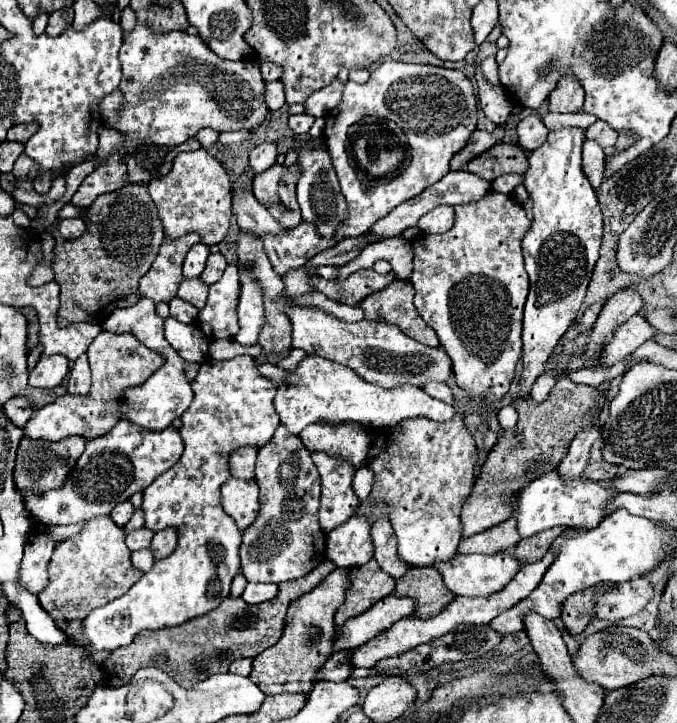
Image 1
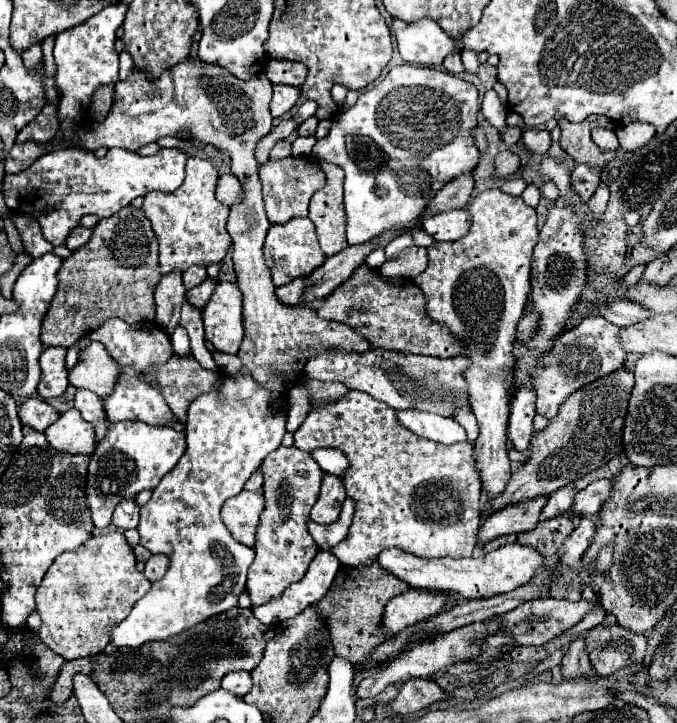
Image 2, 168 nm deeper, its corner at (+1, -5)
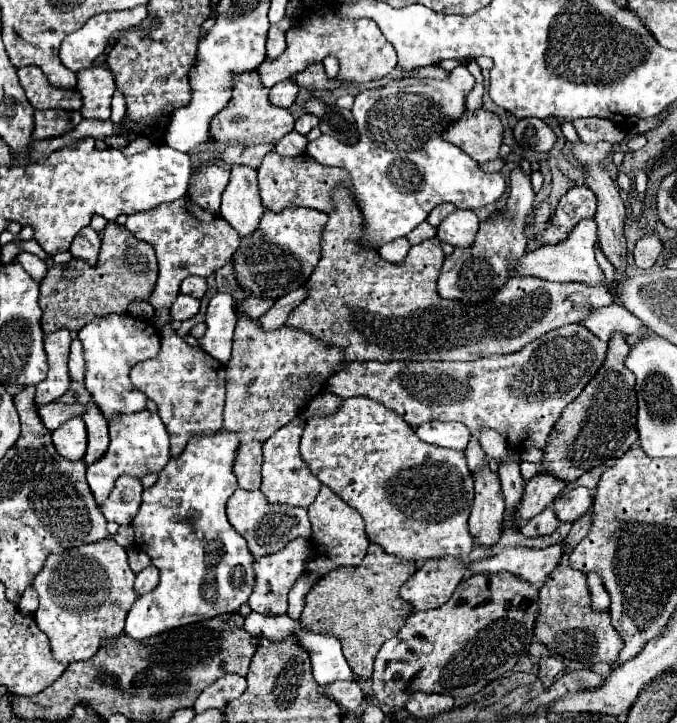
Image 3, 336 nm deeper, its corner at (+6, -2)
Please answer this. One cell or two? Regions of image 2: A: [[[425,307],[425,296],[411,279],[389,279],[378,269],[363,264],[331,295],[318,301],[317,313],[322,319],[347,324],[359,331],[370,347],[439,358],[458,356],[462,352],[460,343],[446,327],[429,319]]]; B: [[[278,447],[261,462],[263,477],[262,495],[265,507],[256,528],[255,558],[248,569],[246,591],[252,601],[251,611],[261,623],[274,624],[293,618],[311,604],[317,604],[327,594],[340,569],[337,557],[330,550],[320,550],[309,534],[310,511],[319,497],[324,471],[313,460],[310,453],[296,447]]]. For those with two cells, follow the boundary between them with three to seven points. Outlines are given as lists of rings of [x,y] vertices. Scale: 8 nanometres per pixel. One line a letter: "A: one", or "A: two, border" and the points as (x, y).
A: one
B: two, border (319, 549), (310, 562), (303, 578), (292, 582), (277, 595), (260, 605), (253, 605)

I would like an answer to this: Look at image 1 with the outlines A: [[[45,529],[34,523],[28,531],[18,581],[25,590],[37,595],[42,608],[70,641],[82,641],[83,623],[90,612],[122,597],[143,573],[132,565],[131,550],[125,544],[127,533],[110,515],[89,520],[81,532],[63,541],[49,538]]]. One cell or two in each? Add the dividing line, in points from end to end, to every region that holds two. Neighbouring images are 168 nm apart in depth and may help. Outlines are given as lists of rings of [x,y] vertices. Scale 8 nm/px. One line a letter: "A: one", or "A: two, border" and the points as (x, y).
A: two, border (60, 540), (47, 563), (48, 581), (37, 595)

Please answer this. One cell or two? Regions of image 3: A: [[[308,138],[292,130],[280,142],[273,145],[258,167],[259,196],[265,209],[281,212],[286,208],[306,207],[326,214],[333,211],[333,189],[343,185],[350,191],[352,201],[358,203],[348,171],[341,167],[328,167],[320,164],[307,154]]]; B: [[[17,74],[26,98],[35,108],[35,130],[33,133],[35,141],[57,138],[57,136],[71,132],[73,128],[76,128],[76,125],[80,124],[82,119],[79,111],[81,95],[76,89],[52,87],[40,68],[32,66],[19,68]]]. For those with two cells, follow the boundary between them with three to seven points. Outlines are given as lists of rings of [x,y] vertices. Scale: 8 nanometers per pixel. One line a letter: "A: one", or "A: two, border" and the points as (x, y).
A: two, border (273, 151), (275, 150), (284, 156), (306, 153)
B: two, border (35, 110), (56, 108), (78, 111)

